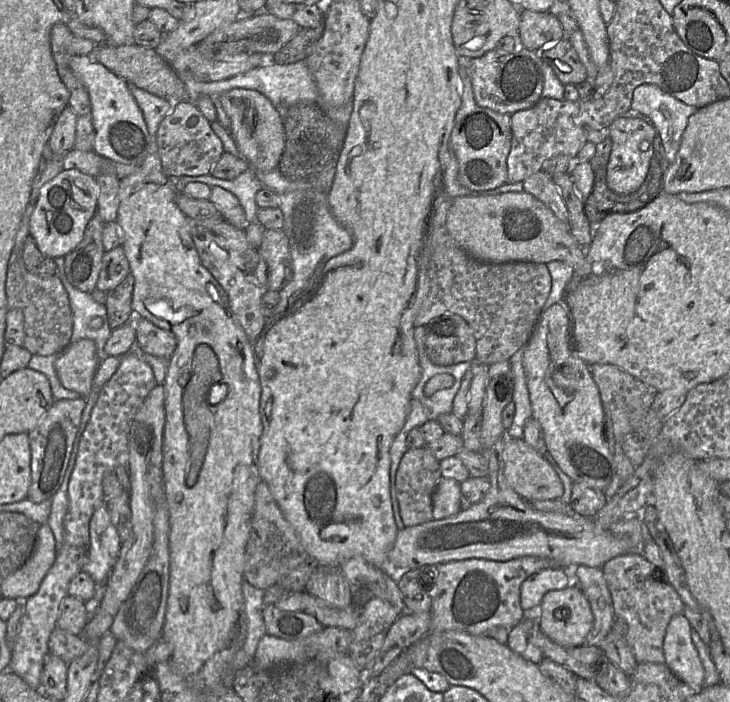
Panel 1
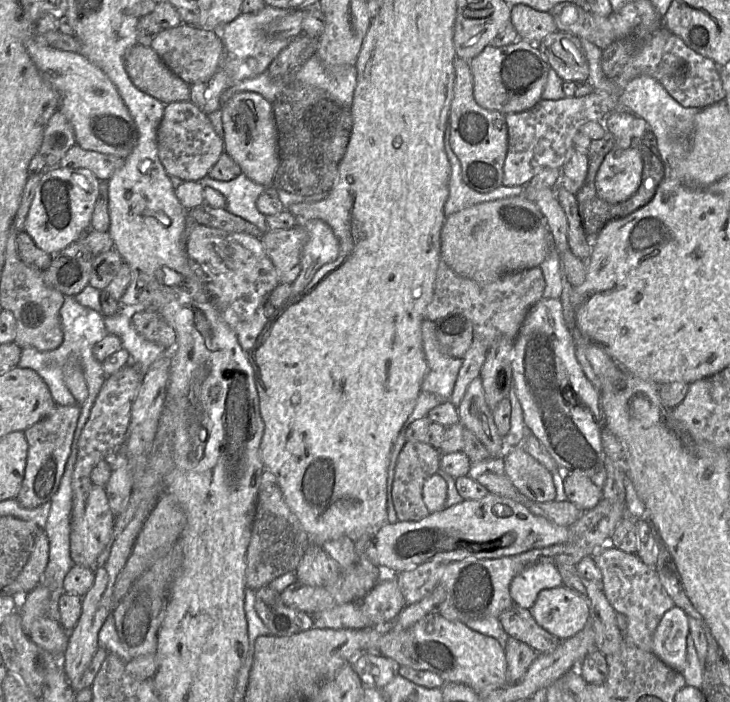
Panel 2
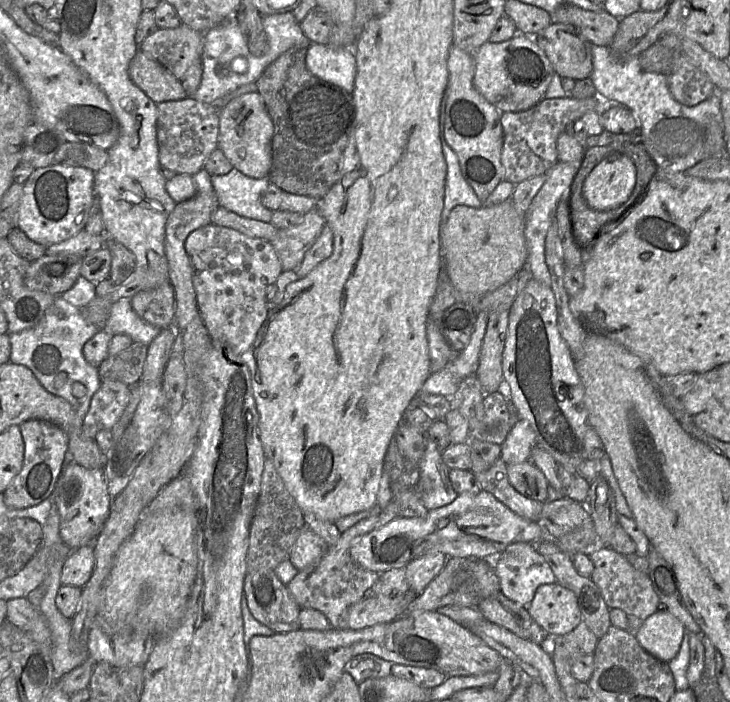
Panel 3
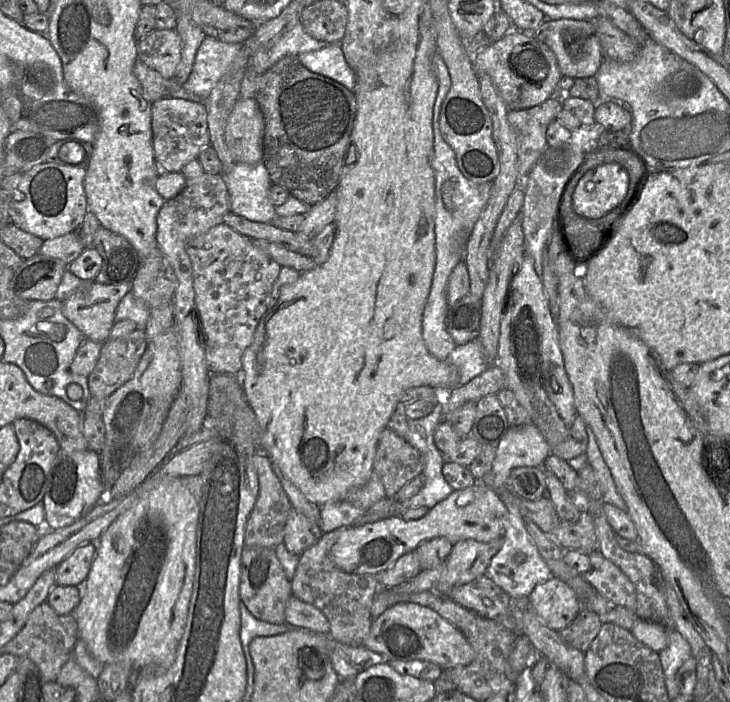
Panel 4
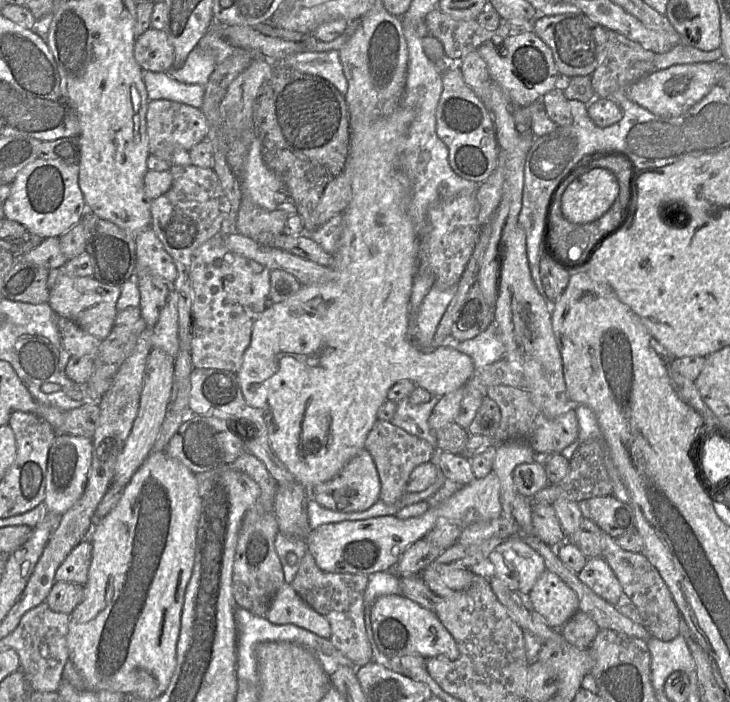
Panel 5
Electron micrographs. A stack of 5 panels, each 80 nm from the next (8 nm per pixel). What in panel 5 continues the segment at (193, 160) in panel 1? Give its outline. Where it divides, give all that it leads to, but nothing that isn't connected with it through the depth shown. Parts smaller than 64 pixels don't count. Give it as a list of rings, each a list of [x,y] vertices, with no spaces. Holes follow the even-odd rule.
[[[167,99],[150,101],[146,120],[150,152],[154,155],[160,145],[189,151],[209,134],[201,108]]]

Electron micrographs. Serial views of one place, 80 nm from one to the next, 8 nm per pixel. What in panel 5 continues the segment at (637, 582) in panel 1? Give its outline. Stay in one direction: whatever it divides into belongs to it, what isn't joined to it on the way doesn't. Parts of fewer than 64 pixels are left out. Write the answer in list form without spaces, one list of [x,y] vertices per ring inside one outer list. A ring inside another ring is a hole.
[[[603,557],[589,558],[584,568],[577,574],[584,584],[609,603],[618,605],[626,600],[616,574]]]

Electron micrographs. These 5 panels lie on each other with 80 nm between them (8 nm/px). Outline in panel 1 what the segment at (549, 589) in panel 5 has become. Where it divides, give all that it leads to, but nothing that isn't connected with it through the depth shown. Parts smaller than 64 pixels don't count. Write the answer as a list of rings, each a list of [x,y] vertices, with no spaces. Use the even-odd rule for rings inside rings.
[[[572,582],[562,590],[547,592],[537,612],[541,631],[552,641],[566,648],[583,646],[593,627],[594,617],[591,606],[582,590]]]

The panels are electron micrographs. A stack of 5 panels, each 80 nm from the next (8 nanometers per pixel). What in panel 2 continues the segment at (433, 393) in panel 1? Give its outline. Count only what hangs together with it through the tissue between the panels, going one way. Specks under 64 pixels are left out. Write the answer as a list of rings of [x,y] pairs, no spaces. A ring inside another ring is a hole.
[[[435,321],[422,322],[423,349],[428,363],[428,372],[421,390],[438,395],[443,401],[450,400],[462,359],[447,355],[438,342]]]

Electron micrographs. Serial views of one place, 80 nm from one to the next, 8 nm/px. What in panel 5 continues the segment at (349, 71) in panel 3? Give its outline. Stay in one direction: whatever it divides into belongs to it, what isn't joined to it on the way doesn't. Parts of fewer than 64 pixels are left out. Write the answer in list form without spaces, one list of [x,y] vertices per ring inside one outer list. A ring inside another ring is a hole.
[[[338,50],[306,51],[291,55],[275,63],[282,63],[301,73],[324,78],[332,83],[342,95],[347,94],[348,81],[344,74]]]

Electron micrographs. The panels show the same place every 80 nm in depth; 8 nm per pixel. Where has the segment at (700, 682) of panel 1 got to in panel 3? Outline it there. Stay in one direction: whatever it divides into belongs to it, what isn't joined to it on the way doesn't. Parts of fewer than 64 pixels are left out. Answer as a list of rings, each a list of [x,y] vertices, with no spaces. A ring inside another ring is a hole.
[[[660,608],[643,622],[635,637],[647,652],[668,663],[677,655],[685,631],[678,618]]]

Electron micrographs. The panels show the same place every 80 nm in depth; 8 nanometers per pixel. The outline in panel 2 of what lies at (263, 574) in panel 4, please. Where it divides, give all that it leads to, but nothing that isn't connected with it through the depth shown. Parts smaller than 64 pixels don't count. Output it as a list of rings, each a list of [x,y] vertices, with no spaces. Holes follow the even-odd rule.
[[[269,585],[256,592],[255,608],[271,635],[290,636],[315,627],[313,617],[283,603],[281,593]]]

